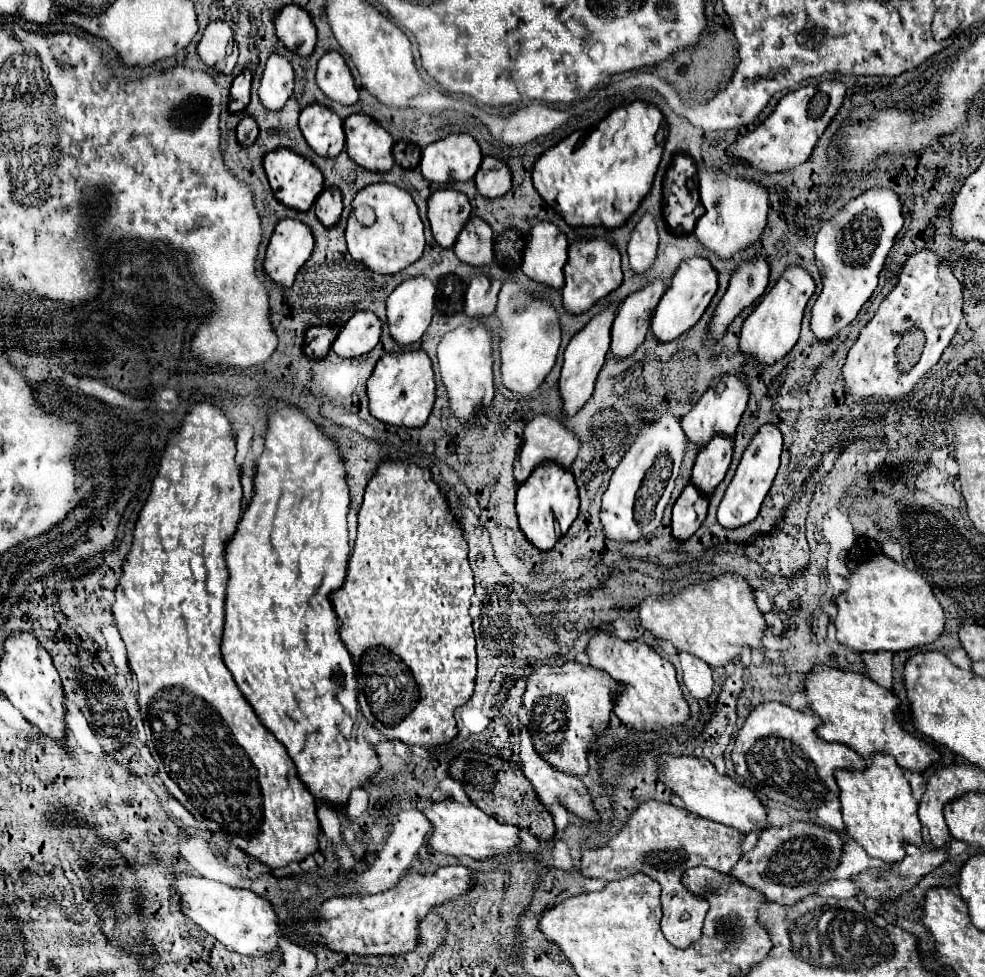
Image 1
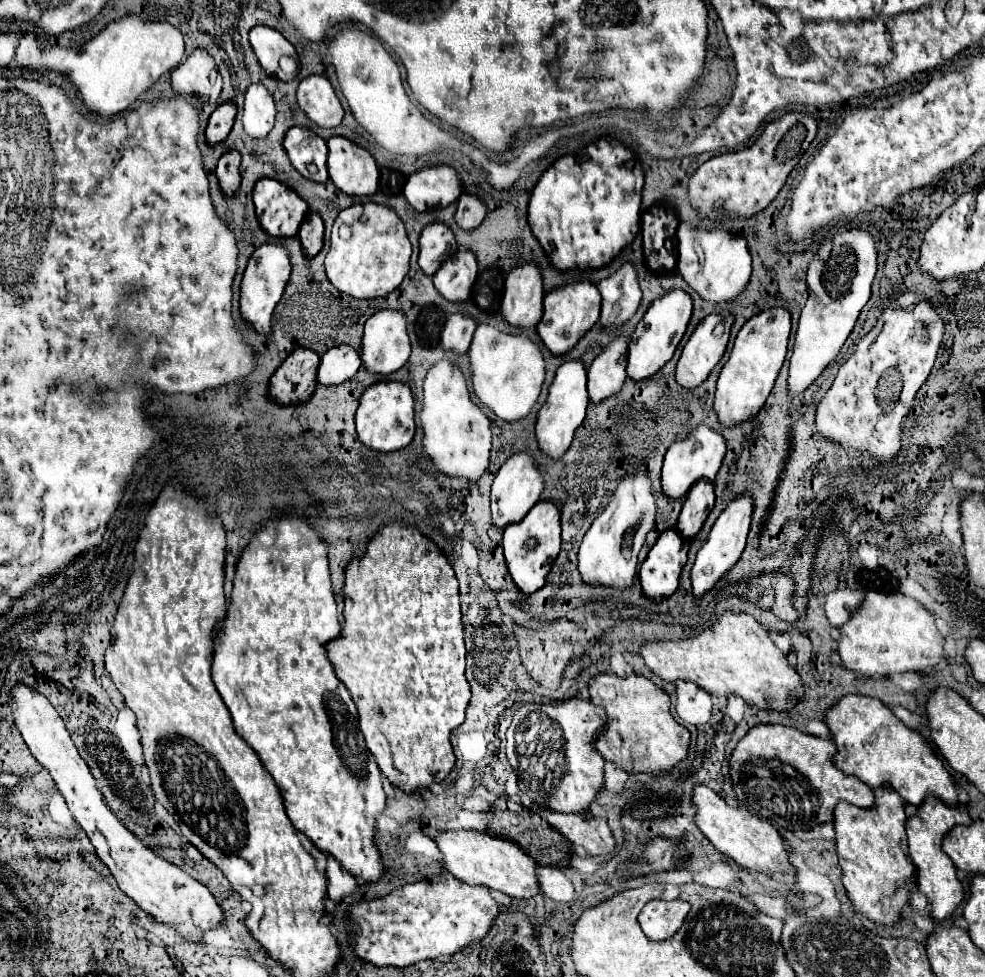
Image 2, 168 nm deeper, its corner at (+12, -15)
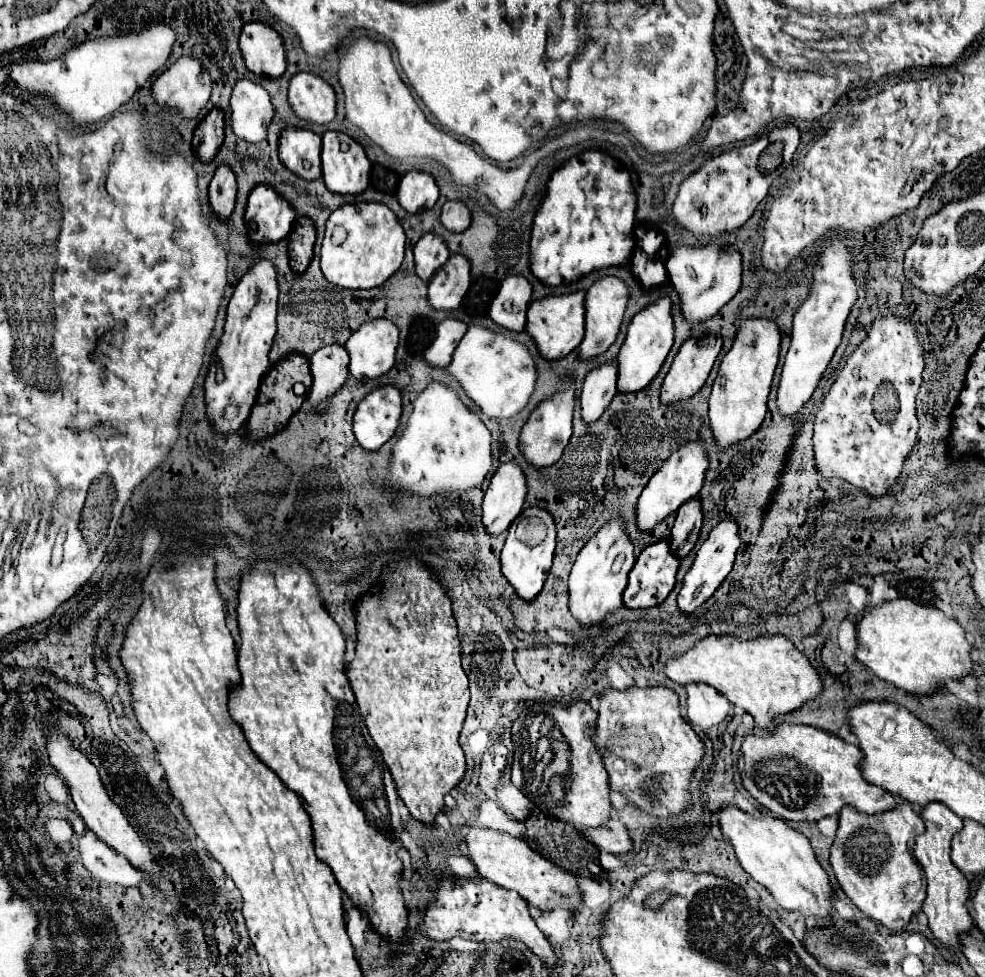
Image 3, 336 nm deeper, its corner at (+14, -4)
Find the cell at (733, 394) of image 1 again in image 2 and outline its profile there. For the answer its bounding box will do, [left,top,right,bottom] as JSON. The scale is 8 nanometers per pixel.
[661,425,725,499]

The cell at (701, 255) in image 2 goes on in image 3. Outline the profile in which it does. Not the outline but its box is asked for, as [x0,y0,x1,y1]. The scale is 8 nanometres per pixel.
[667,246,741,322]

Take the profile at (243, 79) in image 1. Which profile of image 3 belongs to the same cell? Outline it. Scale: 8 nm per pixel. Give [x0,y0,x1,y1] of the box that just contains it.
[193,108,225,162]

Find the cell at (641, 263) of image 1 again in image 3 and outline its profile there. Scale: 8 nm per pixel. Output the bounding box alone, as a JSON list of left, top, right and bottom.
[579,276,629,356]

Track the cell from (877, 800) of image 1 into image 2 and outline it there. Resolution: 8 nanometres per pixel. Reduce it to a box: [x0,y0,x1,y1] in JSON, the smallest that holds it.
[835,787,915,925]

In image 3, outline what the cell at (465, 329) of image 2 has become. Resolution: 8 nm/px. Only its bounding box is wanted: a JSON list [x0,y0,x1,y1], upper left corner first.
[425,318,467,366]

